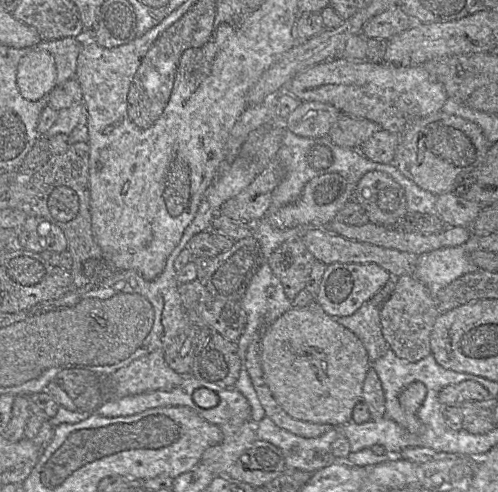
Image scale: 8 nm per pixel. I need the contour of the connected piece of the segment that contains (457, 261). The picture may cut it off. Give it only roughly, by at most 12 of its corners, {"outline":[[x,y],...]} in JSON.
{"outline":[[476,238],[420,254],[413,275],[435,296],[479,270]]}

